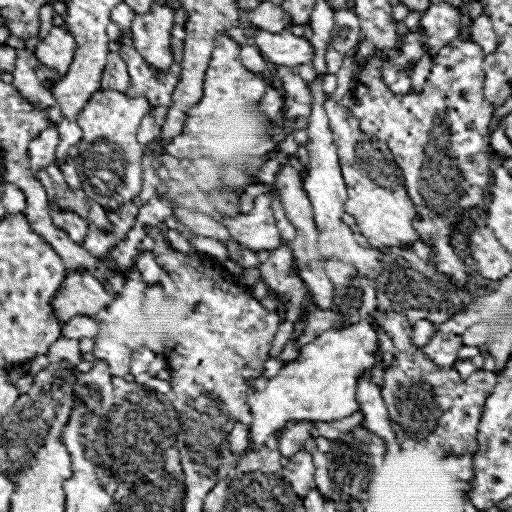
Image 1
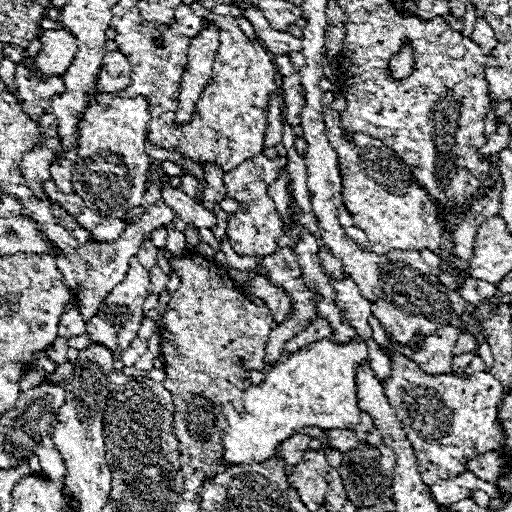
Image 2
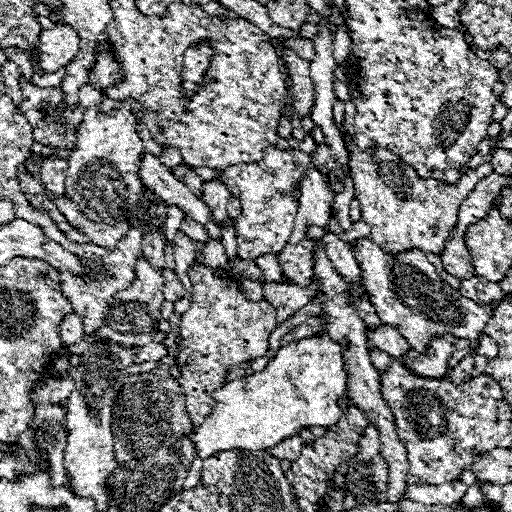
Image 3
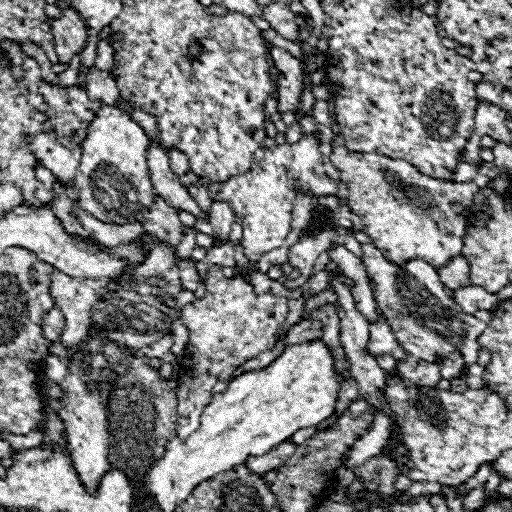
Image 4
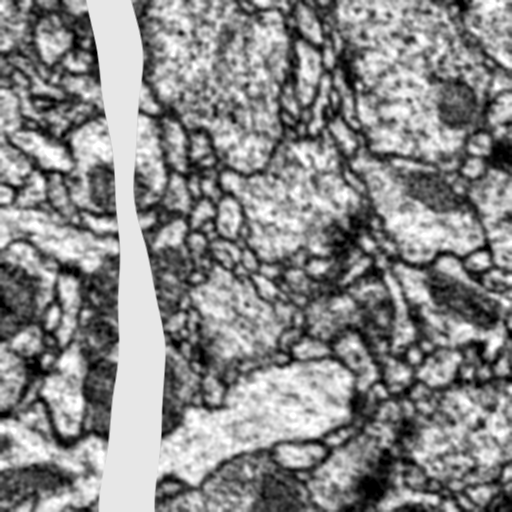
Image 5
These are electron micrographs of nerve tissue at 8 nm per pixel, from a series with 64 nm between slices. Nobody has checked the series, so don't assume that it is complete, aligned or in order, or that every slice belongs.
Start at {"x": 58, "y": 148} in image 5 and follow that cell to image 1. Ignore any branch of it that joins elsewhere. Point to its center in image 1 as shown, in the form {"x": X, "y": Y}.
{"x": 69, "y": 172}

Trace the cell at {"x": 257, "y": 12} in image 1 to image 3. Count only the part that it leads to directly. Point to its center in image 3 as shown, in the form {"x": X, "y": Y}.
{"x": 289, "y": 11}

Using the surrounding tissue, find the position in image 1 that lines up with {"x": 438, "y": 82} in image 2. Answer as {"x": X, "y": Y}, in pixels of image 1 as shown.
{"x": 439, "y": 85}

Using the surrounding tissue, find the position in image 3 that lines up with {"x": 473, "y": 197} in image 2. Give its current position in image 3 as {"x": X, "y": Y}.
{"x": 465, "y": 199}

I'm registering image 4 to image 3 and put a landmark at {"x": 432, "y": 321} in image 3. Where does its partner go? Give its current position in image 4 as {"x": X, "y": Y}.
{"x": 427, "y": 330}

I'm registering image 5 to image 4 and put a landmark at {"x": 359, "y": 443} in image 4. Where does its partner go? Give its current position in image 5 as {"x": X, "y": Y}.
{"x": 392, "y": 448}

